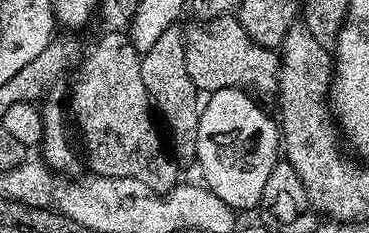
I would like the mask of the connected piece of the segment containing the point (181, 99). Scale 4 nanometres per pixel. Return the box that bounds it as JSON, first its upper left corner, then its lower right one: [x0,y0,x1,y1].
[141,26,202,168]

